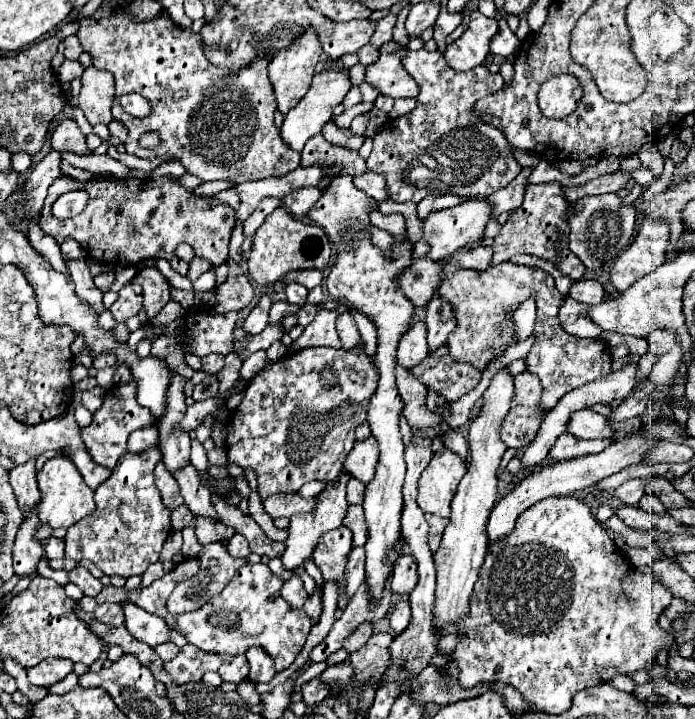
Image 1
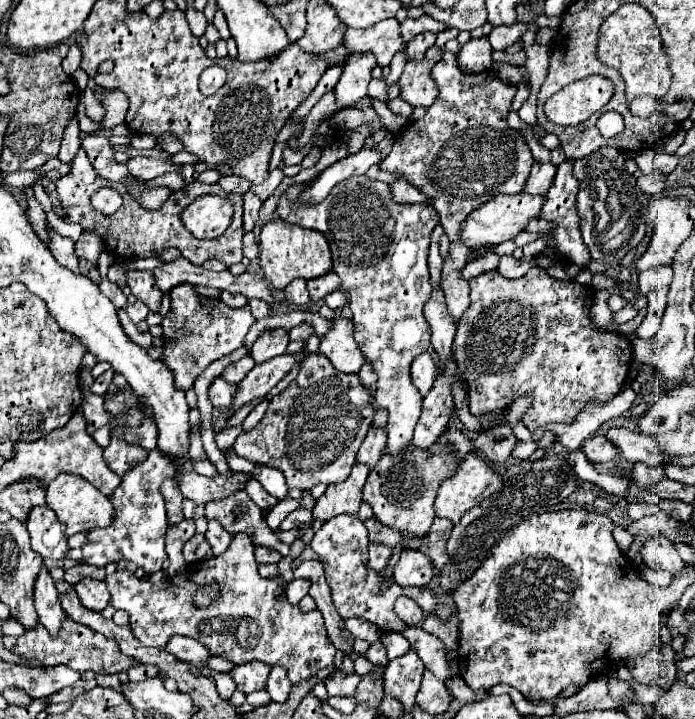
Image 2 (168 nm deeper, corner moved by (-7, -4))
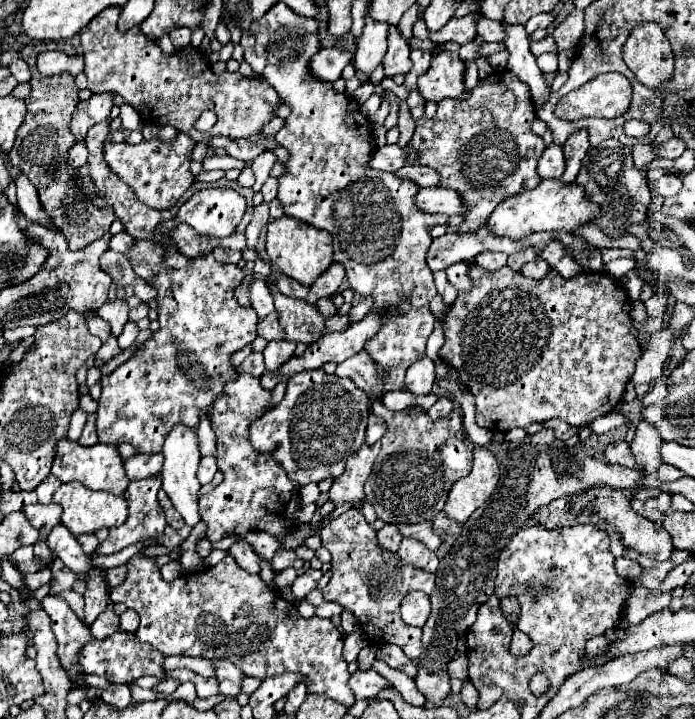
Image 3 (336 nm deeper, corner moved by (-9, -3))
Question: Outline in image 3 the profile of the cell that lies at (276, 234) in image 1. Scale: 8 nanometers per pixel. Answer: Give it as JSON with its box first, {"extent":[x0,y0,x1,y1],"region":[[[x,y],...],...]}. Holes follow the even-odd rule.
{"extent":[267,216,333,286],"region":[[[281,216],[267,226],[267,258],[271,266],[275,266],[281,274],[297,280],[299,284],[311,286],[331,264],[333,264],[333,246],[331,234],[325,230],[311,228],[309,224],[297,222],[295,218]]]}

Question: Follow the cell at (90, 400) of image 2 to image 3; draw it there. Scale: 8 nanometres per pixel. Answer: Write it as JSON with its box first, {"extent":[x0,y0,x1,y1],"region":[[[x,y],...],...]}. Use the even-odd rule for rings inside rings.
{"extent":[79,414,99,446],"region":[[[89,414],[89,418],[87,418],[87,424],[85,424],[85,428],[83,428],[83,434],[81,434],[81,438],[79,438],[79,444],[83,444],[83,446],[93,446],[93,444],[97,444],[99,440],[97,440],[97,430],[95,430],[95,414]]]}

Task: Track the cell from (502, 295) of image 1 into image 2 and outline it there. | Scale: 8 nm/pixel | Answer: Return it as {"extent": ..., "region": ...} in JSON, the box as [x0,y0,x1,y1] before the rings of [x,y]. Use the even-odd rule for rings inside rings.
{"extent":[453,267,633,433],"region":[[[533,267],[521,279],[505,279],[497,271],[489,271],[489,273],[483,273],[479,277],[471,279],[469,283],[471,283],[471,305],[463,313],[463,319],[459,319],[457,335],[455,335],[455,343],[453,343],[453,357],[457,361],[459,375],[465,379],[465,383],[469,387],[469,411],[475,417],[481,417],[485,413],[503,413],[505,409],[509,409],[511,403],[515,403],[515,397],[529,395],[533,399],[533,403],[525,411],[523,423],[533,433],[533,431],[537,431],[545,425],[551,425],[551,423],[571,423],[571,419],[575,419],[575,415],[579,415],[579,407],[583,407],[583,403],[587,403],[587,399],[609,399],[611,395],[617,395],[623,389],[623,385],[627,381],[627,375],[629,375],[629,369],[631,369],[631,361],[633,361],[631,339],[627,339],[625,335],[615,333],[615,331],[597,331],[597,329],[593,329],[593,325],[589,321],[589,309],[591,309],[593,297],[595,297],[593,287],[587,289],[587,287],[581,287],[577,281],[553,279],[541,267]]]}

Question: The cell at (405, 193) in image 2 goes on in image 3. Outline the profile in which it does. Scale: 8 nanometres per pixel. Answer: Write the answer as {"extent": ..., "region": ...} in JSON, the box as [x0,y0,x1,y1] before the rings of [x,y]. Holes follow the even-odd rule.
{"extent":[415,186,465,216],"region":[[[437,186],[419,188],[415,194],[415,206],[425,212],[443,212],[447,216],[455,216],[455,214],[461,214],[461,210],[465,210],[455,190],[437,188]]]}

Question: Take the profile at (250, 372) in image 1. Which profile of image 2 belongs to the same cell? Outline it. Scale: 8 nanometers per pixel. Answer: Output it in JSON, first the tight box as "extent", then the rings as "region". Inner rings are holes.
{"extent":[251,329,289,363],"region":[[[273,329],[273,331],[267,331],[263,333],[251,347],[251,357],[257,361],[257,363],[263,363],[263,361],[269,361],[277,355],[283,355],[287,351],[287,345],[289,345],[289,339],[287,337],[287,331],[285,329]]]}

